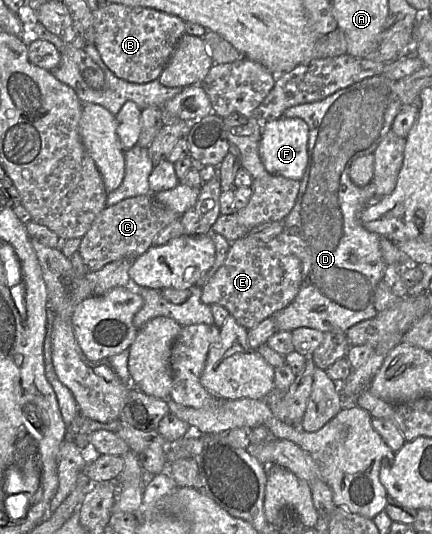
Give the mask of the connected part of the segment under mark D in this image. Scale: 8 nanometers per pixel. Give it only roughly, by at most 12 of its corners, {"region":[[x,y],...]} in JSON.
{"region":[[363,78],[289,107],[308,162],[276,238],[301,263],[278,331],[345,333],[376,316],[390,264],[350,178],[402,108]]}

